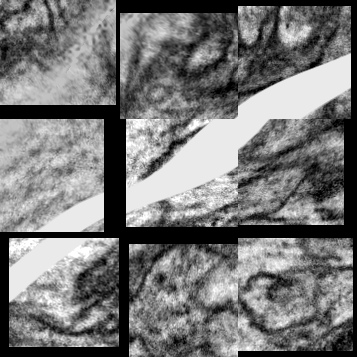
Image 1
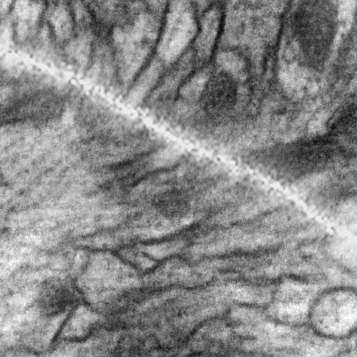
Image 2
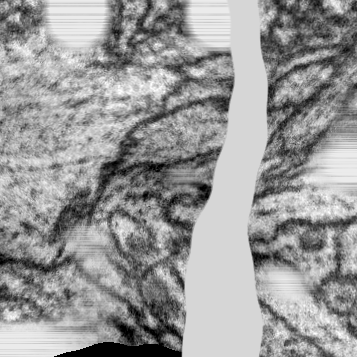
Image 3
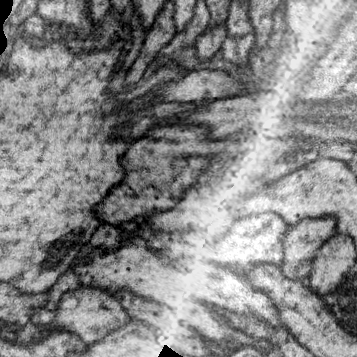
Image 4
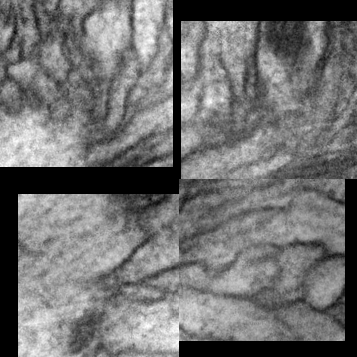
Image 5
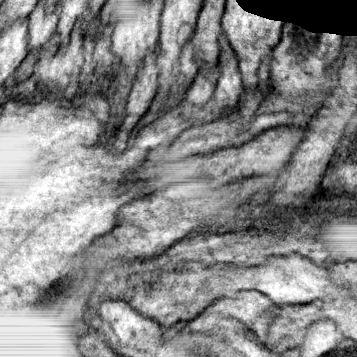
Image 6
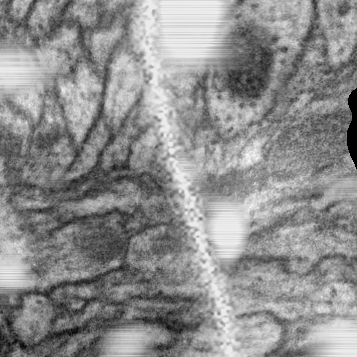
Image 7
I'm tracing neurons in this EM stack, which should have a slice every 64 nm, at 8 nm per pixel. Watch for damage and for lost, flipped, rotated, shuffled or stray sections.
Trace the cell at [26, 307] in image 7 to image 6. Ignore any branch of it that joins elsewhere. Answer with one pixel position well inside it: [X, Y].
[130, 336]

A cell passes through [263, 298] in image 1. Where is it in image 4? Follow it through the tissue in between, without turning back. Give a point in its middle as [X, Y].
[259, 240]

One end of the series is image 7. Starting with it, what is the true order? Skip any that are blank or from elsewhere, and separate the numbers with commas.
7, 2, 5, 4, 6, 3, 1

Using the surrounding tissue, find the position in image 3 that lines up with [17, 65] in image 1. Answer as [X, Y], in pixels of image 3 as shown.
[35, 26]

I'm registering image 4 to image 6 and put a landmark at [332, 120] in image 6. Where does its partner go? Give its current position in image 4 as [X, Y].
[352, 37]

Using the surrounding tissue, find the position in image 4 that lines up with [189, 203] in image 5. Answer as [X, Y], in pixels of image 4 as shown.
[195, 192]

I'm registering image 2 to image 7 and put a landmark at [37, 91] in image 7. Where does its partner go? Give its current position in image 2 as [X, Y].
[88, 42]

